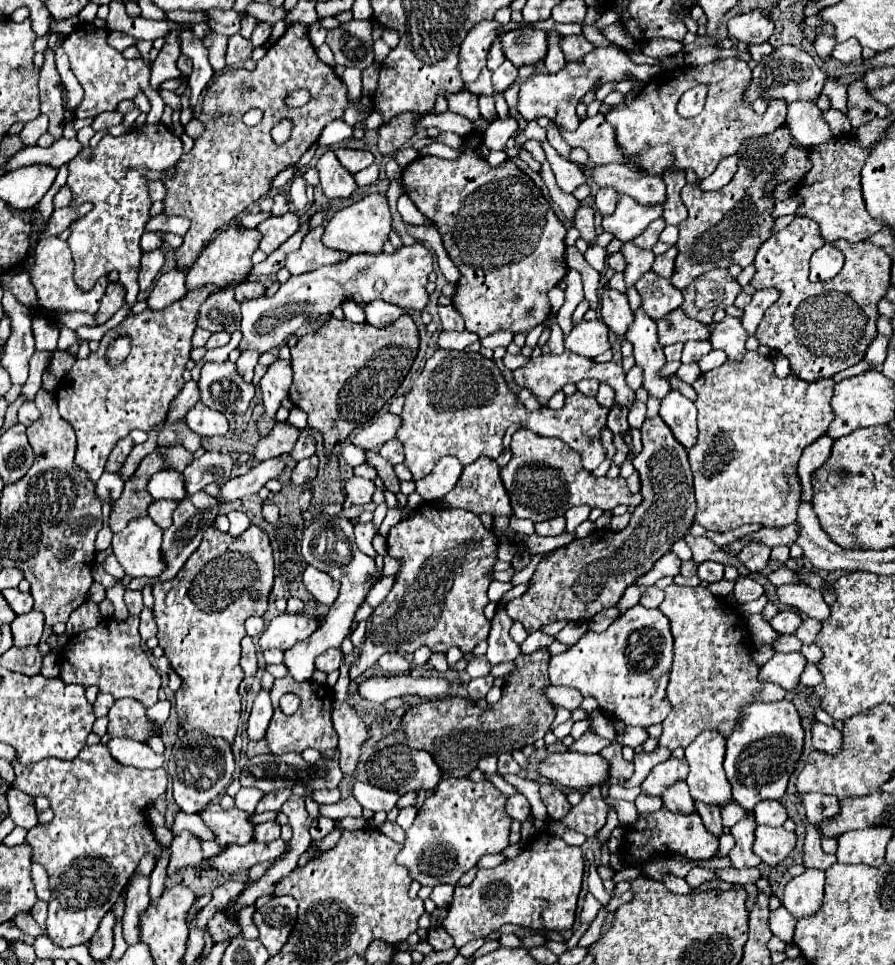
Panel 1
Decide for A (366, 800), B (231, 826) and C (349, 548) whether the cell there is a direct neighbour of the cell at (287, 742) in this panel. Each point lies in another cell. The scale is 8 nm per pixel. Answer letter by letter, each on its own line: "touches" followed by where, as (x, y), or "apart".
A: apart
B: apart
C: touches (299, 681)

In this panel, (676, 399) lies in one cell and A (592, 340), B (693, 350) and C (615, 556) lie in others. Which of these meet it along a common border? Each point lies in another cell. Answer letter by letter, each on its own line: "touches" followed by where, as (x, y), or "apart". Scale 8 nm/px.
A: apart
B: apart
C: touches (672, 432)

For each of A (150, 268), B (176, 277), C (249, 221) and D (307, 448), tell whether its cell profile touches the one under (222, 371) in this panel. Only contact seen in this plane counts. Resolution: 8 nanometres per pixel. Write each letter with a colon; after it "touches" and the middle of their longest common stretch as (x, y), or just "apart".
A: apart
B: apart
C: apart
D: apart

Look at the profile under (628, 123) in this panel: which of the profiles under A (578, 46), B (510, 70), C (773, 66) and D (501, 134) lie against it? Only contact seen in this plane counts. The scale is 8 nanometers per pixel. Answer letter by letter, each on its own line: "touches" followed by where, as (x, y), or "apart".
A: apart
B: apart
C: touches (744, 91)
D: apart

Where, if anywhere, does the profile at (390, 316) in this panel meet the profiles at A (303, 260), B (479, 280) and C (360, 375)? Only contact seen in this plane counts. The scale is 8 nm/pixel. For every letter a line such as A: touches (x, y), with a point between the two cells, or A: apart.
A: apart
B: apart
C: touches (385, 325)

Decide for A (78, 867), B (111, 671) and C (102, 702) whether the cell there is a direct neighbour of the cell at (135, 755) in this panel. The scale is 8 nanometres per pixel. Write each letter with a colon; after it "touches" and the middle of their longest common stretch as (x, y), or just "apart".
A: touches (130, 764)
B: apart
C: apart

